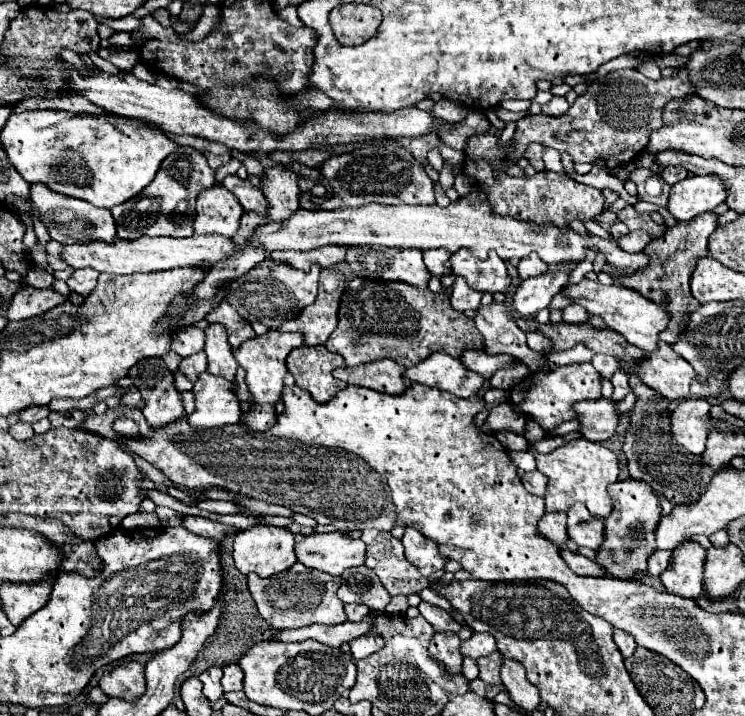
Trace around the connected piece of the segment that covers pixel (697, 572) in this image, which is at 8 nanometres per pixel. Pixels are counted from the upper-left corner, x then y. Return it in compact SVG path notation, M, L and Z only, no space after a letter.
M681 543L673 549L669 567L661 573L661 583L671 595L697 599L703 591L705 549L697 543Z

